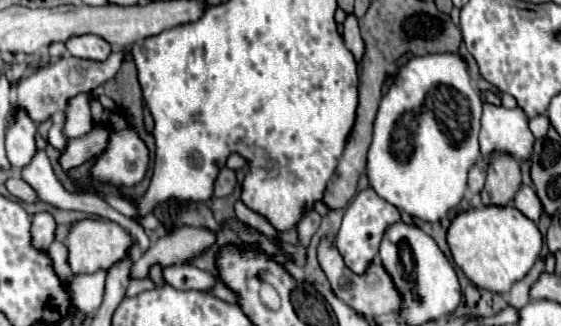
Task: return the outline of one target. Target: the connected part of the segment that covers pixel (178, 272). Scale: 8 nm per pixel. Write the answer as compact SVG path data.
M193 264L171 266L169 270L163 270L163 276L167 284L177 290L211 290L217 284L217 278L211 272L199 270Z

